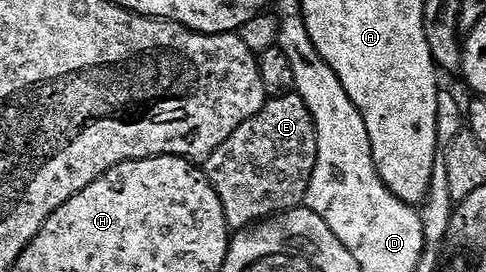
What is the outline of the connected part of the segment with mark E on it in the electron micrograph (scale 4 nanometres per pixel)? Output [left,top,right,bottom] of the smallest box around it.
[204,93,318,229]

